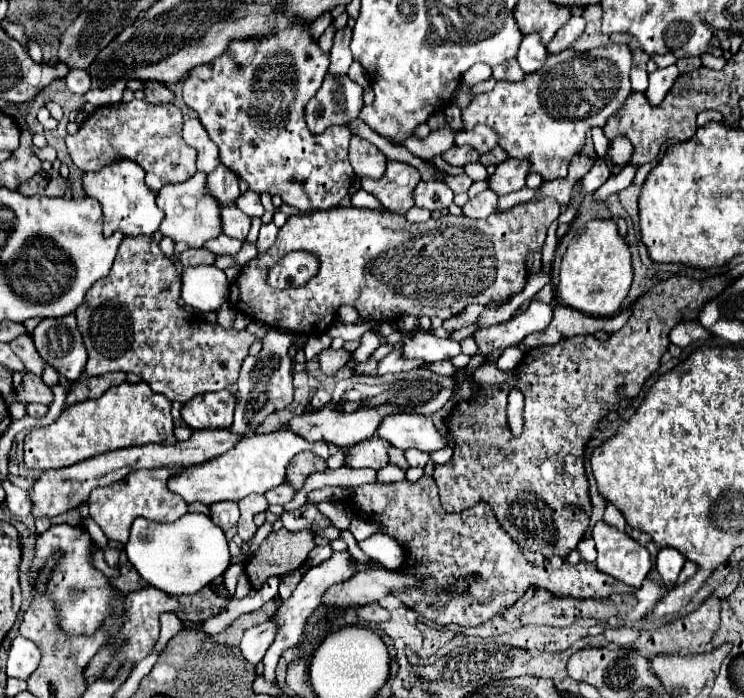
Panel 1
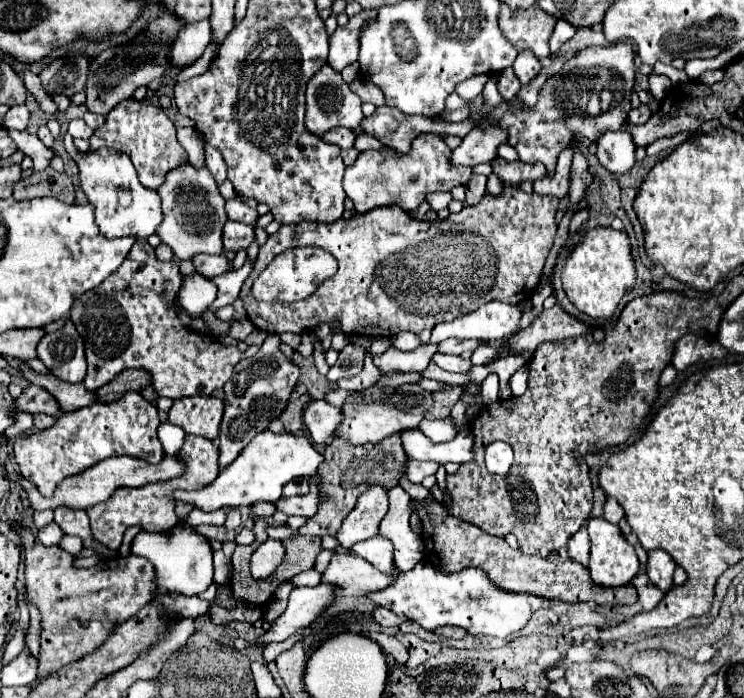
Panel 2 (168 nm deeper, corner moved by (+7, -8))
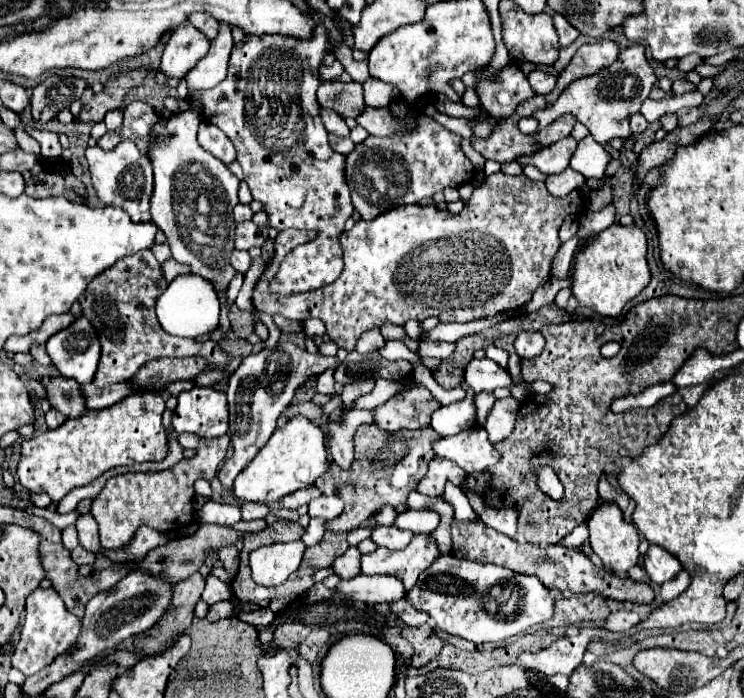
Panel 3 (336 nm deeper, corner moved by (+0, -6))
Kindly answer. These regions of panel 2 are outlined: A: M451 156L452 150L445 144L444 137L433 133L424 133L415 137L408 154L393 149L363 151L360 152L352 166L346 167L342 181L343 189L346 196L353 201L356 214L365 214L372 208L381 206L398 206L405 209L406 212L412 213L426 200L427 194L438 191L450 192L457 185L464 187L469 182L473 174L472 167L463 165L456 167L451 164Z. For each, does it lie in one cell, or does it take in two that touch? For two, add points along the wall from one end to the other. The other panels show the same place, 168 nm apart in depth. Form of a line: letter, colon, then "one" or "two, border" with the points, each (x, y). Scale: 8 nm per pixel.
A: one

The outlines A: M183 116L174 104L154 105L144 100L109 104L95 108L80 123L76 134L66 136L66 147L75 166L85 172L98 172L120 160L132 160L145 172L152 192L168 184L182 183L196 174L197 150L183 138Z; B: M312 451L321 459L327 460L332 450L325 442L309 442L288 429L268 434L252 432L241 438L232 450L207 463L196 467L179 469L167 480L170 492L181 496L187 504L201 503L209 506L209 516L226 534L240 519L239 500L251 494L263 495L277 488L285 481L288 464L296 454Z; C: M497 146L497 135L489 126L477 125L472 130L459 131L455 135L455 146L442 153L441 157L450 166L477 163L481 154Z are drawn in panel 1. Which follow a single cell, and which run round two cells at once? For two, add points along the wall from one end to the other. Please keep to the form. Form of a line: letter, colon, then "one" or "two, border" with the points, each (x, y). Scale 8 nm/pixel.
A: one
B: two, border (236, 503), (232, 500), (222, 500), (208, 505)
C: two, border (455, 145), (470, 145), (480, 154)

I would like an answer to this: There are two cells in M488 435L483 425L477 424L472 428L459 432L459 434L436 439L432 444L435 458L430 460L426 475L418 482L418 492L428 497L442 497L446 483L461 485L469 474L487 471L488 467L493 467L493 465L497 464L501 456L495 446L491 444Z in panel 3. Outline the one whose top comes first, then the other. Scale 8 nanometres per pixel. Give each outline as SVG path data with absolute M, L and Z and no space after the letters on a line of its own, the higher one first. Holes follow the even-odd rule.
M477 424L459 434L436 439L432 451L435 457L456 462L468 475L480 473L497 464L501 457L488 435L483 425Z
M435 457L430 460L426 475L418 482L417 490L428 497L442 497L446 483L461 485L468 476L456 462Z

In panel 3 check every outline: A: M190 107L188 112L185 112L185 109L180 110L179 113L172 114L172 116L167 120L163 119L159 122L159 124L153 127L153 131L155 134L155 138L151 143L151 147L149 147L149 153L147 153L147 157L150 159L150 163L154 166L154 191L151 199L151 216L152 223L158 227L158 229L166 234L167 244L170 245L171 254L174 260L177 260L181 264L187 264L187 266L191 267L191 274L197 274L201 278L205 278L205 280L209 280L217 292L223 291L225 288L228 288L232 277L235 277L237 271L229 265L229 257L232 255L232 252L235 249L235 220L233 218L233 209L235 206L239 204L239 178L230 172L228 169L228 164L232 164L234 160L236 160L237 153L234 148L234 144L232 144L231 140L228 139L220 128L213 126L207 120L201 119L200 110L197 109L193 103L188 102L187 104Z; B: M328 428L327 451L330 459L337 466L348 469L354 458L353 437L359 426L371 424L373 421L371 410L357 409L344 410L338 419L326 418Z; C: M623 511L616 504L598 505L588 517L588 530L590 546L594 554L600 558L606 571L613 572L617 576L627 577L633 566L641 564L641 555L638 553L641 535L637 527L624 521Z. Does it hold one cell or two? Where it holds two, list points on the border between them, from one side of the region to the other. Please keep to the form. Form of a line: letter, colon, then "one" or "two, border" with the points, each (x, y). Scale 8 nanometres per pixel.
A: two, border (201, 119), (196, 130), (197, 141), (227, 166)
B: one
C: one

